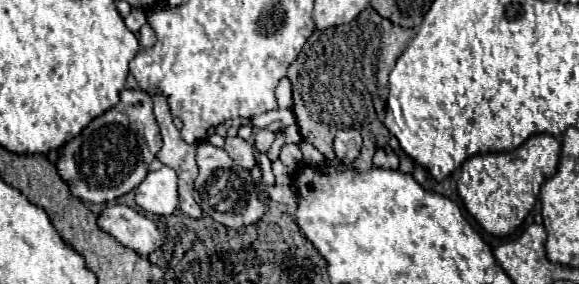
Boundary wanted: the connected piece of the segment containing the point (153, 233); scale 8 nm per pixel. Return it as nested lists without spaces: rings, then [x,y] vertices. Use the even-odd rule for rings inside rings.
[[[123,204],[105,208],[99,214],[97,222],[117,242],[121,242],[127,248],[133,248],[141,256],[147,256],[157,248],[163,248],[163,244],[167,242],[167,236],[159,230],[159,226],[153,220]]]

